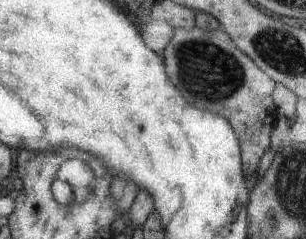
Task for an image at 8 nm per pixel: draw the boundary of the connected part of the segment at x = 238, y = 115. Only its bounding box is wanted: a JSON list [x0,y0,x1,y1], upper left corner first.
[164,25,274,175]

